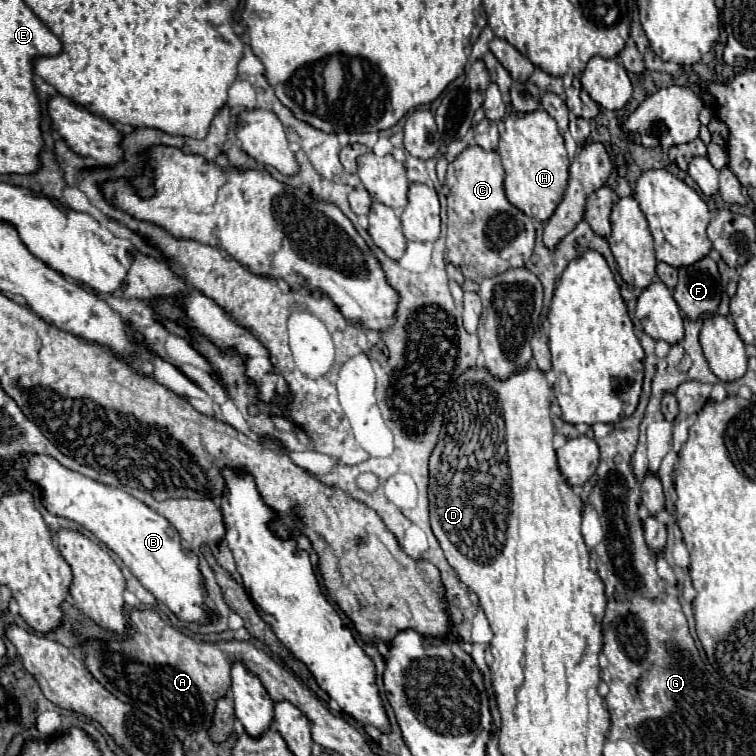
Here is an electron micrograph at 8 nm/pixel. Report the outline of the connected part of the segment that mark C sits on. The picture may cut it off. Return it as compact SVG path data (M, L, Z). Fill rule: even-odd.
M478 145L466 147L452 163L448 163L446 185L450 189L446 259L460 267L466 279L476 283L506 273L508 269L524 267L534 249L534 219L506 199L500 155Z

